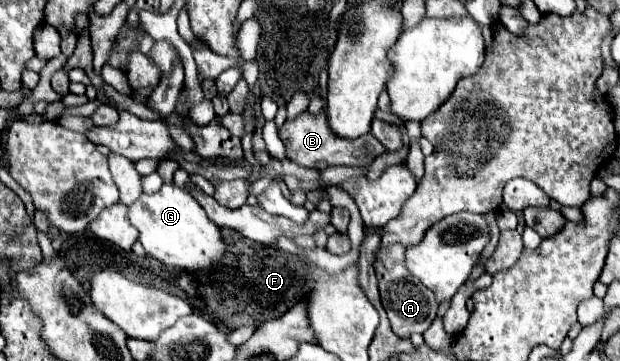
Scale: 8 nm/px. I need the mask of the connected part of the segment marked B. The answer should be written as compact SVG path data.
M326 103L323 111L319 115L311 115L309 111L301 113L293 121L285 121L285 125L279 131L285 147L287 147L287 157L303 167L313 167L313 169L325 169L329 165L353 165L353 167L367 167L375 157L385 153L387 149L371 135L361 135L359 139L345 139L333 133L327 121Z

